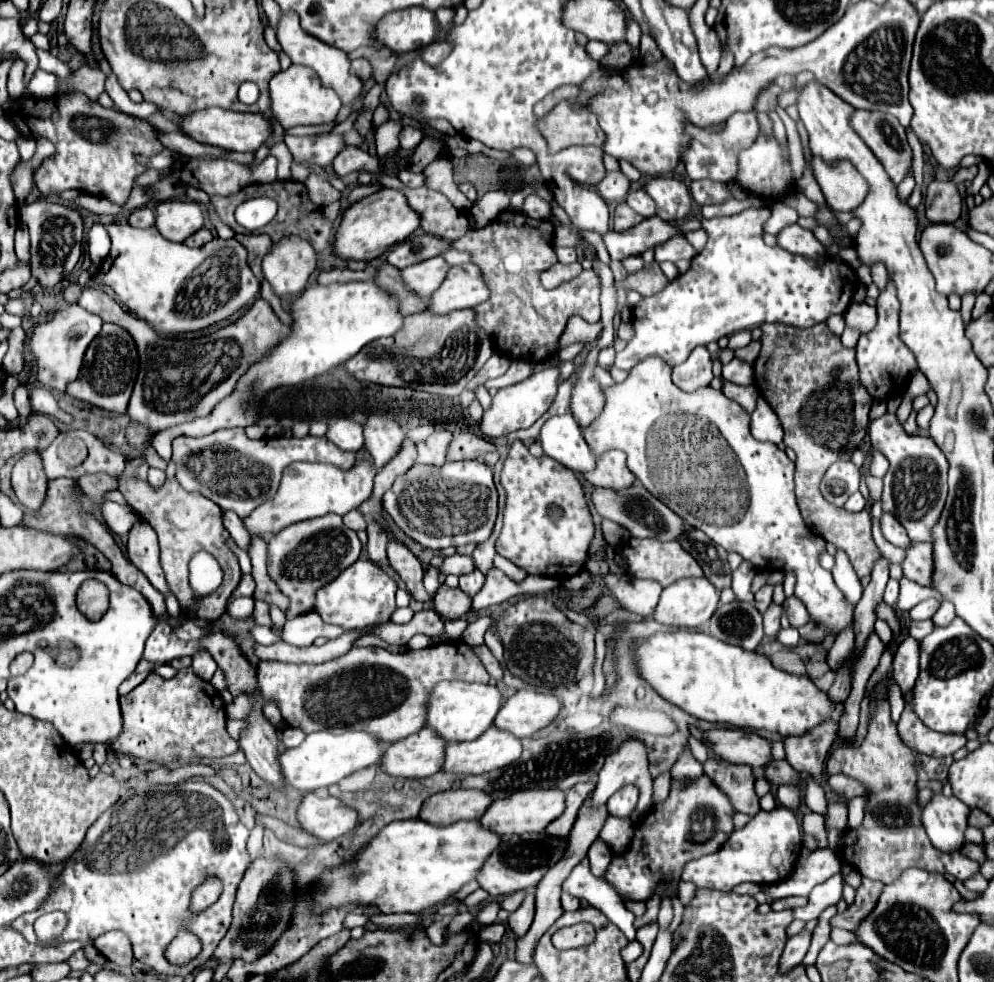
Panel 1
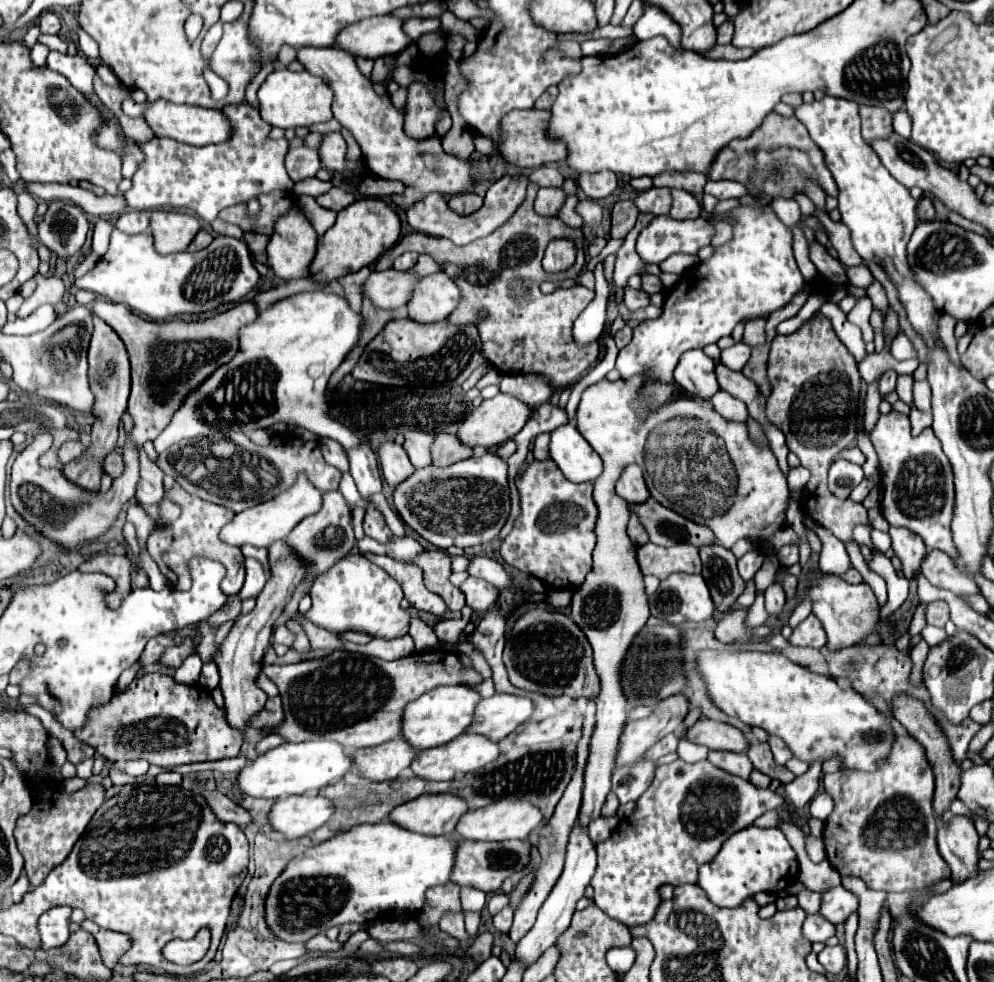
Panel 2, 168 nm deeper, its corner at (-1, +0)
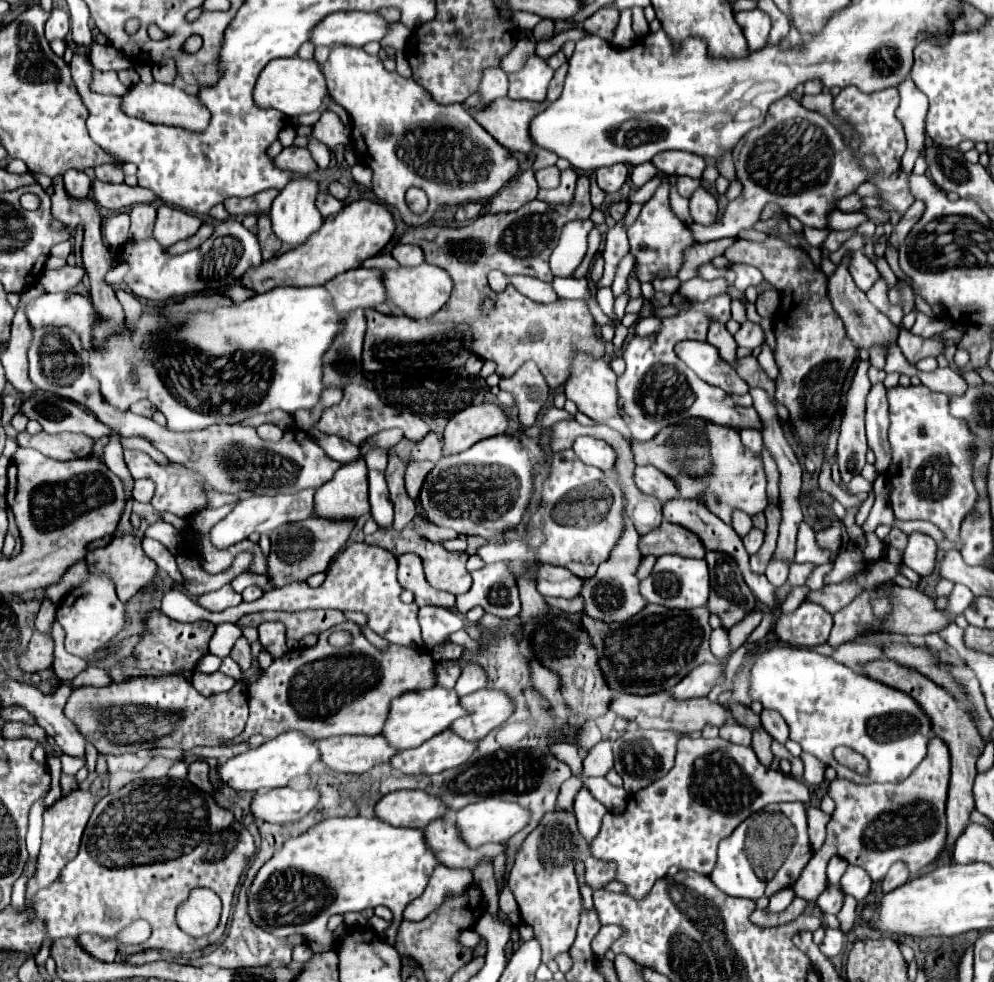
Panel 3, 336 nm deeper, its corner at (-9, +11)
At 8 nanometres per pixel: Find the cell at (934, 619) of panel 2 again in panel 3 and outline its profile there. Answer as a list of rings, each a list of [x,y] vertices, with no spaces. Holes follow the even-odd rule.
[[[956,584],[952,594],[950,594],[950,602],[948,602],[946,610],[952,612],[952,614],[962,614],[974,602],[974,598],[976,596],[970,592],[970,588],[966,588],[962,584]]]

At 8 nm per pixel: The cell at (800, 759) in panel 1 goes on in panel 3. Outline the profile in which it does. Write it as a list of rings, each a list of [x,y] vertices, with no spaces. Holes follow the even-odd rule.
[[[764,708],[764,710],[760,712],[760,720],[762,720],[762,728],[764,728],[774,740],[778,740],[780,744],[784,744],[784,742],[788,740],[788,726],[786,726],[786,722],[782,720],[782,716],[780,716],[778,712]]]

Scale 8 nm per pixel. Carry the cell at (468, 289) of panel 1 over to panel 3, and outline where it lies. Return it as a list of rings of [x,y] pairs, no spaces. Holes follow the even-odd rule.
[[[420,264],[416,268],[392,268],[392,270],[380,270],[380,276],[386,284],[386,298],[392,302],[396,308],[400,308],[408,318],[412,320],[424,320],[438,312],[446,300],[452,294],[452,280],[442,268],[430,266],[430,264]]]

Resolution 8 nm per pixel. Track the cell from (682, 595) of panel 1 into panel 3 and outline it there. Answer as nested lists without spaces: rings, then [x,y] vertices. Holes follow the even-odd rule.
[[[666,554],[656,558],[656,564],[648,578],[640,580],[640,592],[642,596],[652,602],[666,608],[678,608],[678,610],[692,610],[698,606],[704,606],[708,602],[710,592],[710,576],[706,568],[706,560],[694,560],[694,558],[682,558],[674,554]]]

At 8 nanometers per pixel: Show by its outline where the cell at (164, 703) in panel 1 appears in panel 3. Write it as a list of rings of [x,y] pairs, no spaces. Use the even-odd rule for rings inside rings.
[[[134,676],[104,688],[74,688],[64,712],[86,742],[94,744],[100,754],[126,754],[136,752],[136,746],[180,746],[184,750],[194,746],[220,746],[224,740],[232,740],[244,730],[248,702],[242,682],[234,684],[228,692],[202,696],[182,676]]]

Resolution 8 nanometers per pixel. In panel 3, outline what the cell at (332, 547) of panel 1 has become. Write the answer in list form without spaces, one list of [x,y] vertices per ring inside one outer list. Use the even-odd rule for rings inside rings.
[[[364,458],[342,464],[334,478],[316,490],[316,516],[358,520],[362,514],[368,514],[366,472]]]

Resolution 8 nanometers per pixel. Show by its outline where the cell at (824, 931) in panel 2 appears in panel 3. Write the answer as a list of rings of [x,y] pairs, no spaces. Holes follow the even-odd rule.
[[[828,884],[826,890],[818,896],[816,904],[824,912],[828,912],[828,914],[838,914],[840,908],[842,908],[842,904],[844,904],[844,892],[842,892],[842,888],[834,886],[834,884]]]

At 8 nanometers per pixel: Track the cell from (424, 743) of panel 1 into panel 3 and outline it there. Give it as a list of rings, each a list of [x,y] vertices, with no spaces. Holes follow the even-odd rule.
[[[332,736],[318,740],[322,762],[336,772],[360,774],[398,754],[382,736]]]

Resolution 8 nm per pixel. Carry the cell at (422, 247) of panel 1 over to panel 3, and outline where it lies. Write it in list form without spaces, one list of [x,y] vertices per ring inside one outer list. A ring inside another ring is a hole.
[[[396,244],[392,248],[392,256],[398,260],[400,266],[420,266],[424,262],[424,252],[412,244]]]

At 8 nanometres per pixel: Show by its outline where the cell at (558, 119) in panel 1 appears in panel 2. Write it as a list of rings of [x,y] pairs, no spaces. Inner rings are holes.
[[[528,109],[528,111],[510,111],[504,119],[502,119],[502,129],[506,133],[506,139],[496,145],[500,155],[508,161],[514,163],[518,167],[526,167],[526,169],[538,169],[546,163],[554,163],[554,161],[562,161],[566,159],[568,151],[566,145],[560,141],[550,139],[548,135],[548,121],[550,121],[550,111],[540,111],[540,109]]]

